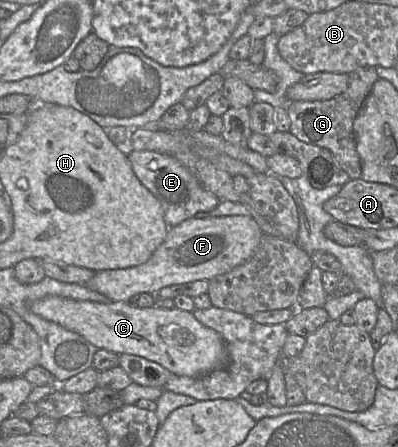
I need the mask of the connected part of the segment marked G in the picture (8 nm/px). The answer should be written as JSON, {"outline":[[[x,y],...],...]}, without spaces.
{"outline":[[[374,66],[358,68],[347,74],[348,87],[342,94],[329,100],[289,101],[286,110],[291,134],[305,143],[328,149],[351,179],[361,179],[361,160],[356,150],[353,122],[379,77]]]}

